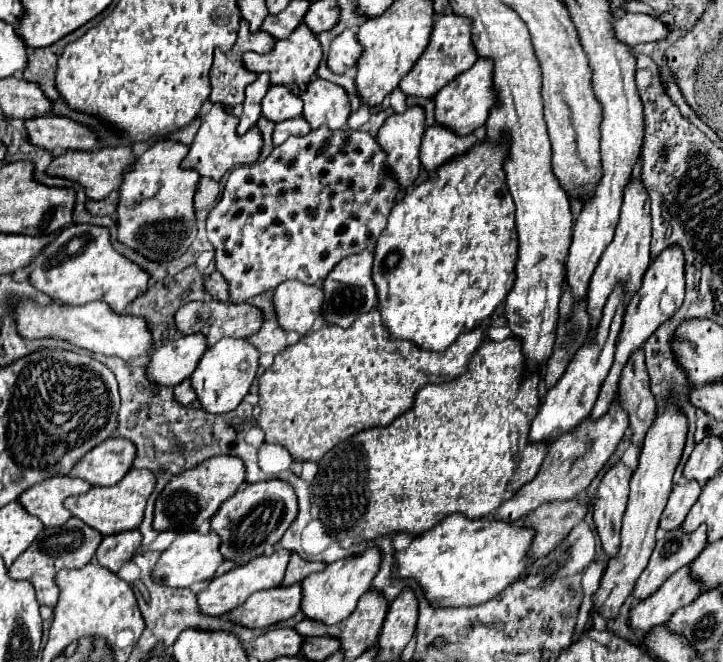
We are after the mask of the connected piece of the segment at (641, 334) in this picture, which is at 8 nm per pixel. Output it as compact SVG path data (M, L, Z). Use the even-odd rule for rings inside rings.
M676 245L664 249L656 261L650 263L648 271L644 273L644 281L640 285L640 289L632 295L630 303L626 305L624 311L624 323L622 323L622 331L618 335L618 343L616 343L616 357L614 357L614 365L606 377L606 381L602 383L600 389L600 397L596 399L596 405L592 409L592 417L600 417L608 411L610 401L616 397L618 393L618 379L620 379L620 371L624 367L624 363L628 361L630 353L634 349L638 349L664 321L668 321L682 305L684 301L684 251Z

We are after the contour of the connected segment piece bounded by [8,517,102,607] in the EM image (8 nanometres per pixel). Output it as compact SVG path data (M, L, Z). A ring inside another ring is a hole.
M72 517L70 521L66 521L62 527L56 527L56 529L44 529L36 541L12 563L12 567L8 569L10 571L10 577L12 579L28 579L34 589L36 589L36 597L38 597L38 603L40 605L48 605L48 607L54 607L56 601L58 601L58 593L60 589L56 587L56 573L60 569L74 569L74 567L84 567L86 563L92 561L98 545L102 541L102 535L88 527L84 521Z

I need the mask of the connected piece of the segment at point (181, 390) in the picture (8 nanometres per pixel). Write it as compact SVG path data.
M182 381L180 385L176 385L174 387L174 397L182 405L190 405L192 401L196 401L196 393L192 393L192 383L190 381Z

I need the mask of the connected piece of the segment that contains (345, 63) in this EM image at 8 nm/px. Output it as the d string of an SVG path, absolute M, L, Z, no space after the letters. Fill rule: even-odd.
M344 31L338 35L328 53L328 67L332 73L344 73L350 67L356 65L360 59L360 41L356 41L356 35L352 31Z

